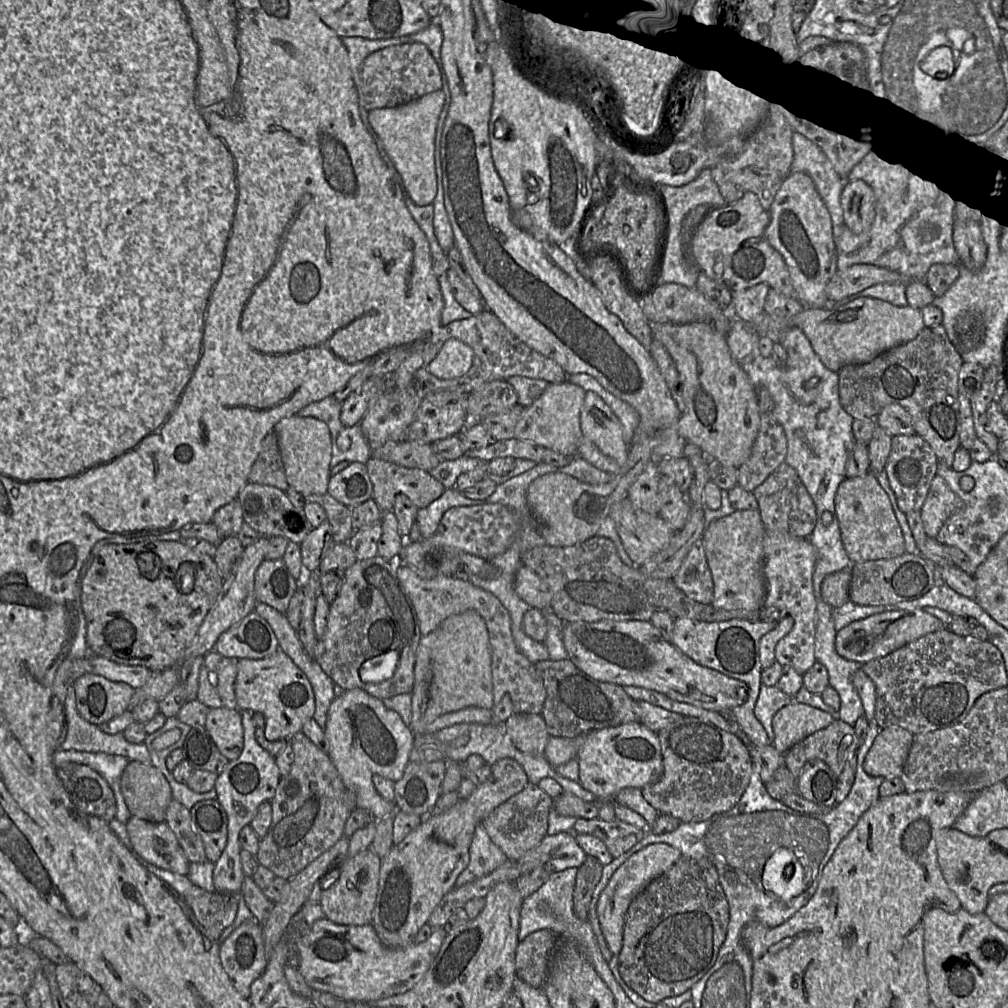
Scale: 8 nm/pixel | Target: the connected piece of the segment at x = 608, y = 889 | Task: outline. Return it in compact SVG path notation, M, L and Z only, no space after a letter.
M651 843L631 855L613 873L597 903L597 914L602 933L613 954L618 954L622 949L626 913L632 900L652 880L666 872L681 855L677 848L667 843Z

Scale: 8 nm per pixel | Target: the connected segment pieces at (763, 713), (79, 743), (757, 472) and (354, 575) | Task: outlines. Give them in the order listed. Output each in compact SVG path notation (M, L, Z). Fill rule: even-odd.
M760 686L759 695L754 707L755 717L763 725L768 735L769 743L774 740L772 719L782 707L793 702L793 699L782 692L777 686Z
M73 685L67 690L64 708L65 736L58 748L80 752L102 752L124 756L129 761L150 763L151 755L144 742L130 743L123 733L107 734L100 726L88 722L79 714Z
M771 413L761 414L758 435L749 458L737 468L738 485L753 492L785 461L787 438L783 426Z
M376 556L358 559L345 570L341 591L330 603L325 633L313 650L313 659L335 684L348 691L361 688L381 700L411 694L416 652L423 637L415 607L397 576L396 563ZM391 650L400 655L394 675L380 683L364 683L359 676L362 663Z

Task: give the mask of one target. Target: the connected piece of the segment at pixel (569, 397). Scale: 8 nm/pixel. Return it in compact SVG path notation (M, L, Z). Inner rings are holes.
M565 380L550 384L545 391L522 413L515 426L515 437L543 446L559 454L574 457L583 438L580 428L580 411L586 391Z

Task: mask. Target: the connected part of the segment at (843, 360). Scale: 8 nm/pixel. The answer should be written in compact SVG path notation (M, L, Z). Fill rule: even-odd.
M858 297L832 309L805 306L791 318L793 327L803 330L824 365L837 372L846 365L870 362L884 351L915 339L925 324L921 309L915 306Z

